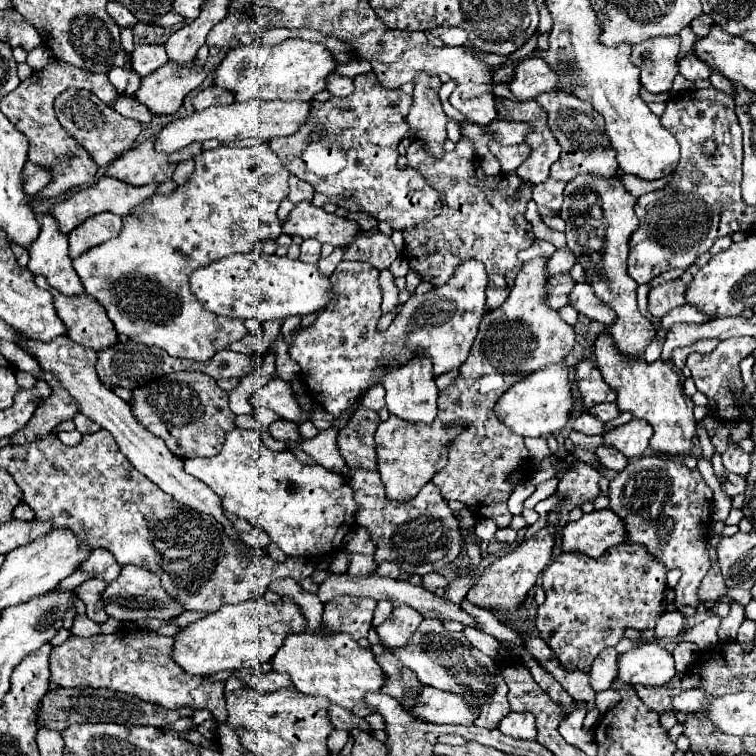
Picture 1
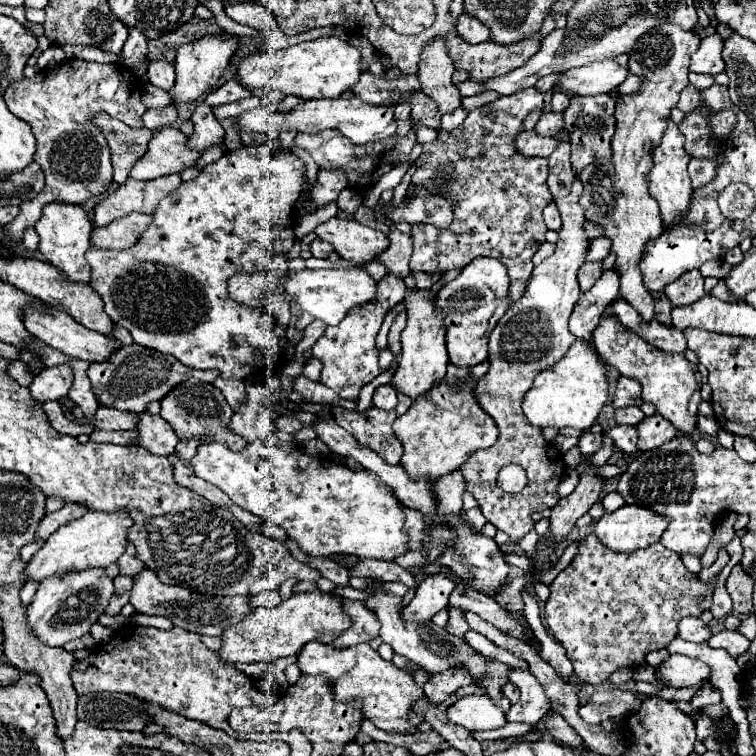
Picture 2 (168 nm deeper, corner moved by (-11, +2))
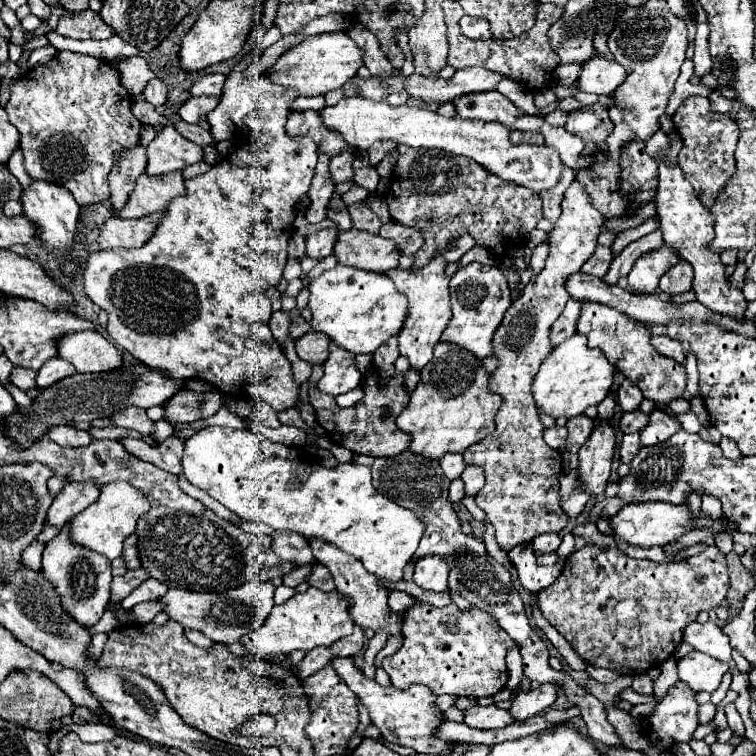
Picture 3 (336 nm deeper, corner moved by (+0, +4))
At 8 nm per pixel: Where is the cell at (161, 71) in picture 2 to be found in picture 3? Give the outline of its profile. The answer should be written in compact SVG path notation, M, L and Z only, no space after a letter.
M153 77L153 79L147 83L143 95L145 95L145 99L147 99L151 105L157 107L157 105L163 105L163 103L165 103L165 99L167 99L167 87L165 87L165 83L161 83L161 79Z

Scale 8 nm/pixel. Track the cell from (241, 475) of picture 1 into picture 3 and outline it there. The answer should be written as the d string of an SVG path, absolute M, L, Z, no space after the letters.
M205 427L197 431L185 441L183 475L189 483L207 491L213 499L217 499L241 519L261 521L277 531L295 531L307 541L323 539L327 543L333 543L337 549L357 557L365 565L365 569L375 573L379 579L387 581L399 581L403 577L403 567L411 561L425 531L411 509L399 507L397 503L375 491L371 483L371 469L367 465L337 463L329 469L315 459L309 461L301 457L301 453L297 453L295 449L273 443L249 429L237 431L227 427Z

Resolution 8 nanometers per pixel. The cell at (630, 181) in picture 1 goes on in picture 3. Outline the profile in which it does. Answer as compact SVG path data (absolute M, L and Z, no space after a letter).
M701 95L685 99L671 119L683 139L683 147L679 151L679 165L683 169L683 175L693 185L693 189L701 195L701 201L707 207L715 201L717 193L735 173L733 153L735 153L739 129L731 117L711 111L709 99Z

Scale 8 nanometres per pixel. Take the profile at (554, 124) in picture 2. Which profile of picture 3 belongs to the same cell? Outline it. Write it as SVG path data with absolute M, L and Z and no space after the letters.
M555 109L555 111L547 113L543 119L545 119L549 125L563 127L563 125L565 125L565 119L567 119L567 111L563 111L563 109Z

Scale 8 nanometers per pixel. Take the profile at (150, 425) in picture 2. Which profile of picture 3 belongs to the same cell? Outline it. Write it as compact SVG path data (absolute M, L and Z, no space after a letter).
M161 419L161 421L155 423L155 431L153 431L153 437L151 437L151 439L153 439L155 443L161 443L161 441L165 441L165 439L171 437L171 435L173 435L173 427L169 427L169 423Z

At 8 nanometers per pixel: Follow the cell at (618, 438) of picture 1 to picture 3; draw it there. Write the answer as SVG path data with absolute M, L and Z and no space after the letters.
M653 409L649 423L639 431L641 445L657 445L659 441L667 441L679 429L681 425L671 413L667 413L665 409Z

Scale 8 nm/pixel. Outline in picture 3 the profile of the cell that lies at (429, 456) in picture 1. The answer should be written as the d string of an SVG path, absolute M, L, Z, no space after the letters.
M439 341L433 361L421 369L421 381L411 393L409 405L395 421L403 433L411 435L409 451L427 459L441 459L445 453L463 453L469 445L491 435L501 397L489 393L487 381L489 375L481 369L481 359Z

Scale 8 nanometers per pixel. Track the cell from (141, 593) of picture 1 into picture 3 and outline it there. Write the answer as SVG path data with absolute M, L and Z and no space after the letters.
M261 579L249 581L225 593L195 593L171 587L161 599L157 599L157 603L161 603L163 613L167 613L169 619L177 621L183 629L201 631L215 643L233 643L239 641L241 635L249 633L249 629L255 629L257 625L261 625L261 621L265 621L269 609L273 609L273 591L275 585Z

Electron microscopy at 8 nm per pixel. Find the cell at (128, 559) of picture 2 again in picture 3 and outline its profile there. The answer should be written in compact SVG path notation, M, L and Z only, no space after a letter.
M129 535L123 543L123 559L127 569L139 569L139 557L137 557L137 537Z

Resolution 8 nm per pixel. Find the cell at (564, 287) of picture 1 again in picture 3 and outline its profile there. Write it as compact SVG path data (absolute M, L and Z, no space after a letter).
M597 247L595 253L583 263L581 267L581 273L587 273L587 275L595 275L595 277L603 277L609 269L613 261L613 255L611 255L611 249L609 247Z

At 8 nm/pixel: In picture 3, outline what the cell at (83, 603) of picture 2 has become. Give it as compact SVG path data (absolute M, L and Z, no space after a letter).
M63 529L55 539L47 543L43 551L41 571L45 579L55 587L61 607L67 611L67 615L73 621L77 621L83 627L95 625L99 621L99 617L103 615L109 603L109 583L113 577L111 561L107 557L101 557L99 553L91 553L89 549L81 549L81 545L73 545L69 541L67 529Z

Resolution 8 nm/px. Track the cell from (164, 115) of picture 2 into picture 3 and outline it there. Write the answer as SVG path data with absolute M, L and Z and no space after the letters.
M175 119L171 125L173 125L181 135L185 135L189 141L193 141L193 143L197 143L197 145L215 145L215 141L211 139L209 131L203 129L201 125L189 125L189 123L179 121L179 119Z

